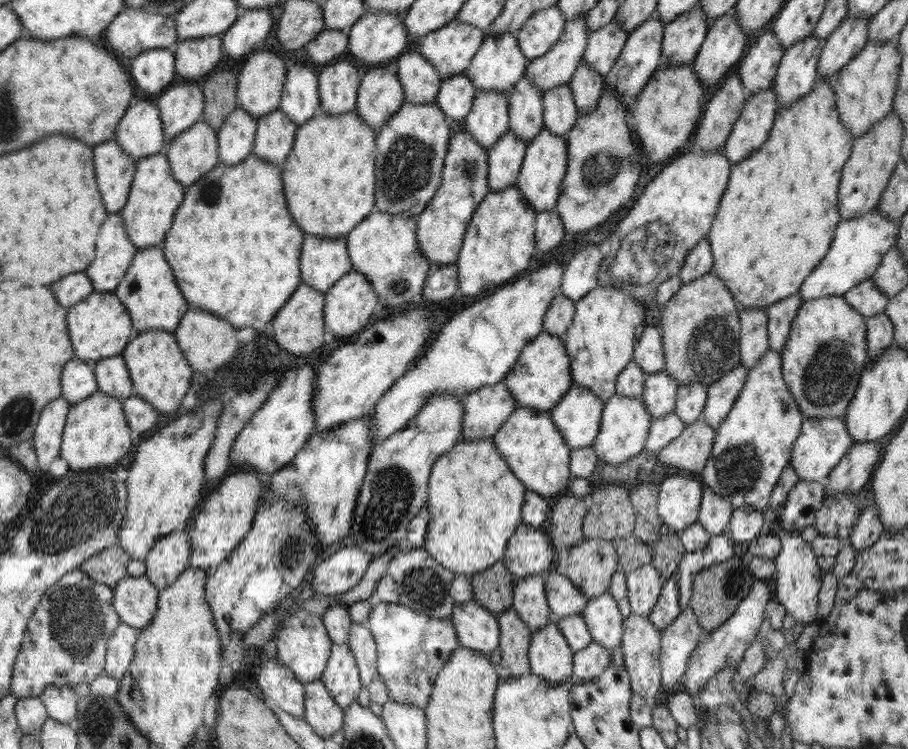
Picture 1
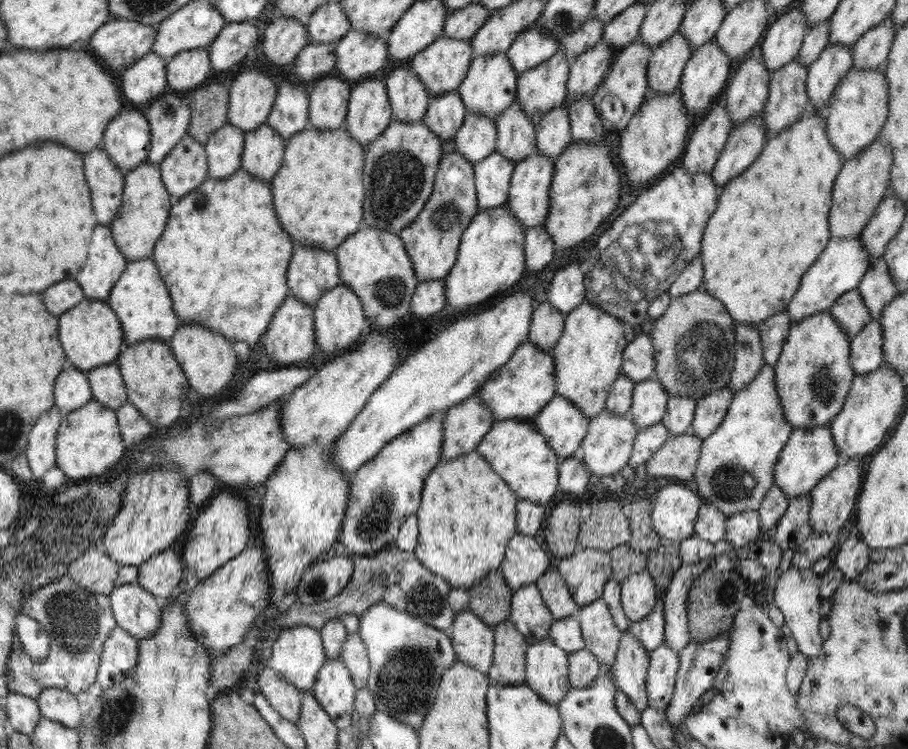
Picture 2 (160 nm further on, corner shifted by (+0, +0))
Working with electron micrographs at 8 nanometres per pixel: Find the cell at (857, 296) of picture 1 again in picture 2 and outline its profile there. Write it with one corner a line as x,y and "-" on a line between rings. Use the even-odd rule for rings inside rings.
852,289
839,296
829,310
830,315
834,317
836,323
844,329
850,339
872,321
857,289

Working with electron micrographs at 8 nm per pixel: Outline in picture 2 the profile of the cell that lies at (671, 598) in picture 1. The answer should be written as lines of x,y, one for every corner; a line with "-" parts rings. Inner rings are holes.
659,592
653,611
648,616
645,616
644,619
631,622
627,628
627,632
631,632
631,635
640,641
640,644
647,652
656,650
665,642
664,595

